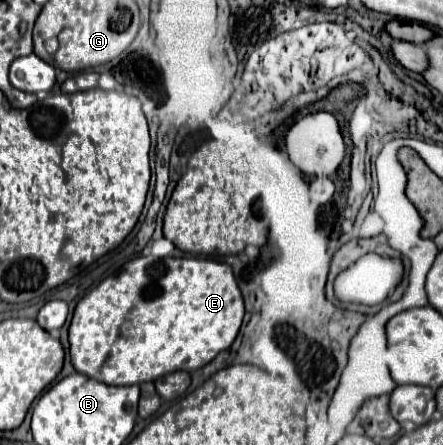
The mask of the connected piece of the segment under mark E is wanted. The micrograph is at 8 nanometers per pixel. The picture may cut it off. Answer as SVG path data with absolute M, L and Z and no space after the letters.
M142 256L134 260L134 274L126 278L116 276L114 286L118 292L118 308L124 314L122 324L82 328L80 332L78 328L70 328L70 356L76 372L82 372L110 386L154 382L156 378L176 370L190 372L206 366L210 360L216 358L218 352L226 350L234 342L244 318L244 302L232 268L224 262L208 258L168 256L162 260L154 260L154 256Z

